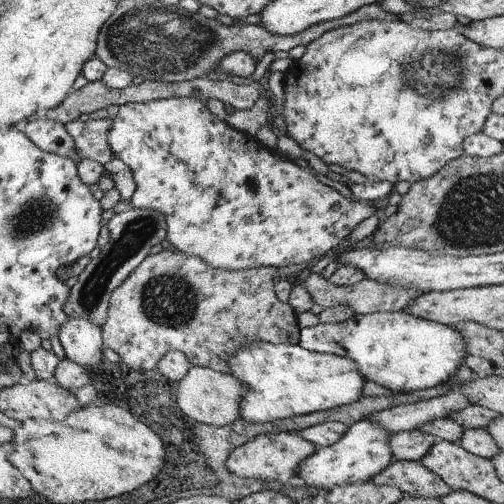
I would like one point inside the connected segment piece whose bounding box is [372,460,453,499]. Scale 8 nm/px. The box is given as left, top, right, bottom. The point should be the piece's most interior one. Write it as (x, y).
(410, 477)

